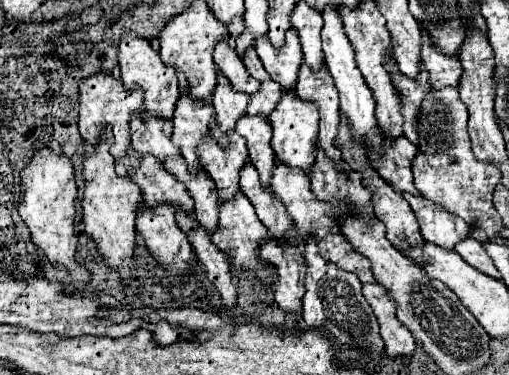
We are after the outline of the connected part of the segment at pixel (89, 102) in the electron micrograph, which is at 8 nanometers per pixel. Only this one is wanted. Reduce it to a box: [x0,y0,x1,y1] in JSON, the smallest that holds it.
[79,75,143,159]

